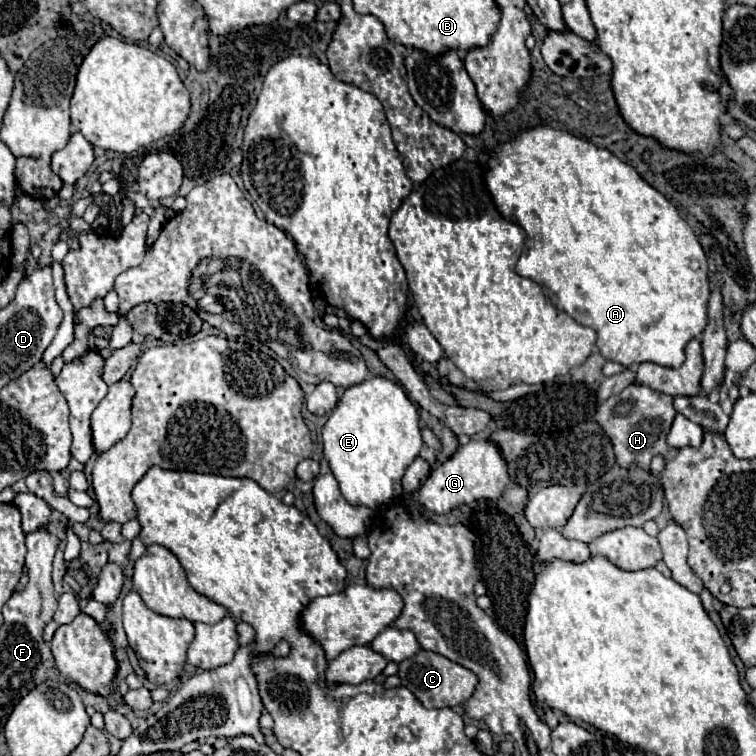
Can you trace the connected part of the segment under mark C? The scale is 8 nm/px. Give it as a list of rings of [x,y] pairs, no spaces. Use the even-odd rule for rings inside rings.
[[[428,650],[418,652],[418,656],[410,660],[404,660],[400,664],[398,674],[402,678],[402,686],[408,686],[422,700],[426,708],[454,708],[454,706],[466,704],[478,686],[478,678],[474,672]]]

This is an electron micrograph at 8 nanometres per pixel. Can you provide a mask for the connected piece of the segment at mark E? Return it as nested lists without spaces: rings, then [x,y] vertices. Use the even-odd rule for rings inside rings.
[[[370,376],[362,384],[344,390],[344,396],[324,424],[322,442],[324,458],[340,484],[342,496],[350,504],[384,510],[398,500],[402,492],[400,480],[422,448],[418,410],[400,384],[384,376]]]

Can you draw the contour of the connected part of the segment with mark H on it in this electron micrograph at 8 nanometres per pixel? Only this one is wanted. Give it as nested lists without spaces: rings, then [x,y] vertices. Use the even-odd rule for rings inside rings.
[[[630,384],[620,394],[612,396],[610,400],[602,402],[596,412],[596,422],[604,428],[604,432],[610,436],[614,444],[614,454],[620,466],[640,466],[648,468],[652,456],[668,454],[666,436],[670,432],[670,426],[674,422],[676,410],[672,406],[672,396],[654,392],[642,384]]]

